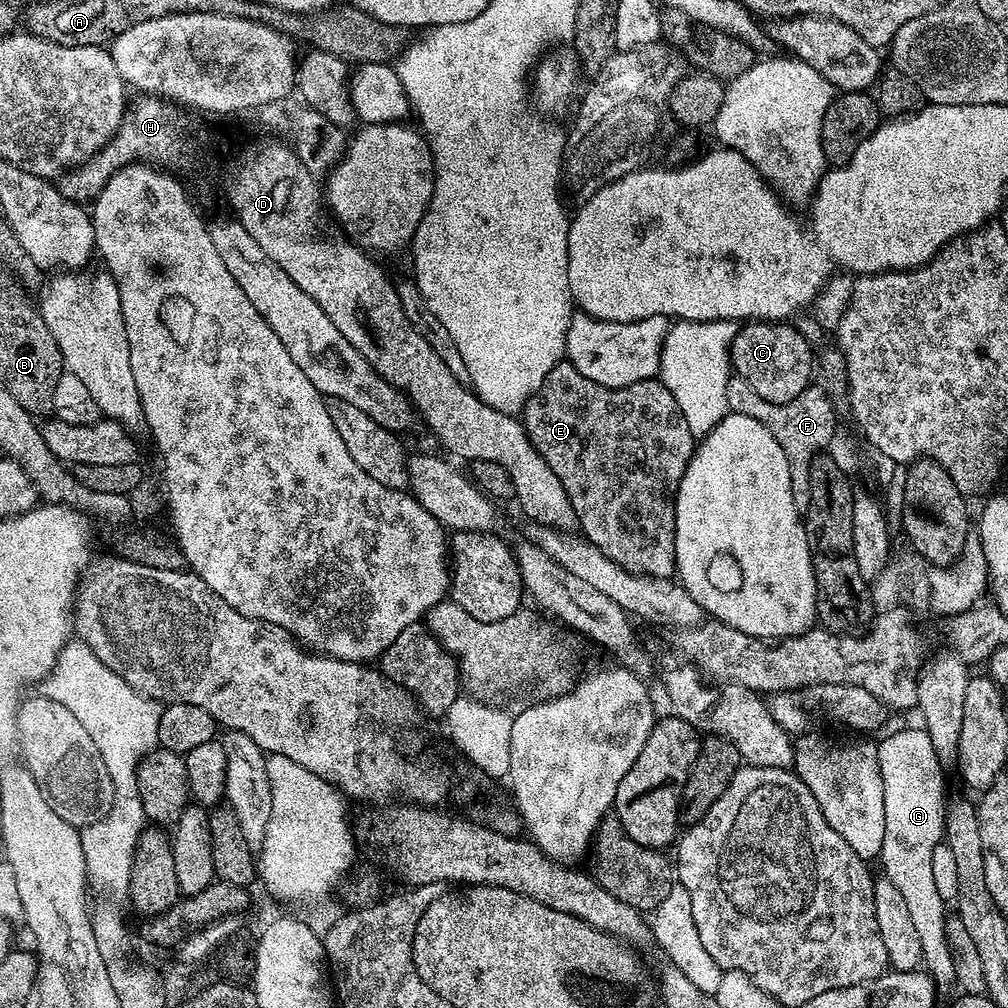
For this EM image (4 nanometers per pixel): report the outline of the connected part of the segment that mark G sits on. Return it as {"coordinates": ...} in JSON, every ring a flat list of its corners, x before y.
{"coordinates":[[920,726,890,733,884,741,879,741,876,753,882,770,882,786,886,802,886,838,882,842,878,860,879,863,884,863,883,875,888,876,890,882,894,882,894,886,898,886,899,892,906,897,906,907,910,909,912,921,918,929,918,938,922,938,922,950,927,963,936,964,940,956,947,957,950,952,944,933,946,902,934,886,932,869,934,848,944,840,945,769,938,756,934,754,934,742,930,742,930,734]]}

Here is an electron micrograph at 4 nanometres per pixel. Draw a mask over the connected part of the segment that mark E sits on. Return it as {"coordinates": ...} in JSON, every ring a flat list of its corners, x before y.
{"coordinates":[[561,362,554,366,554,370,550,370,550,374,546,374,542,386,538,386,538,390,526,402,522,413,522,423,528,432,530,442,538,450,538,454,542,454,542,458,546,458,546,466,550,466,550,470,554,470,554,474,558,474,558,482,562,482,566,494,570,498,570,506,574,506,576,522,584,539,589,540,594,546,598,546,598,550,602,550,602,554,606,554,608,558,618,562,628,572,636,572,640,576,653,576,663,580,677,575,676,495,678,486,686,474,686,466,692,460,694,438,690,434,690,426,686,426,686,418,682,414,678,402,674,402,674,394,670,394,670,390,666,390,666,386,661,384,659,379,643,380,634,386,625,388,607,388,590,382,590,378,582,378,582,374,578,374,578,370,574,370,572,364]]}

